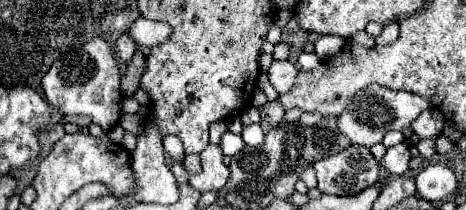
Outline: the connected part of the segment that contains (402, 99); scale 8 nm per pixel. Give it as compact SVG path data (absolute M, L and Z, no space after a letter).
M372 84L370 88L356 94L348 102L348 108L338 116L338 128L344 136L348 136L352 140L352 144L362 144L362 146L370 148L378 142L382 142L386 132L408 128L410 122L428 106L430 104L416 94L394 92L394 90L388 90L388 88L380 88L378 84Z

